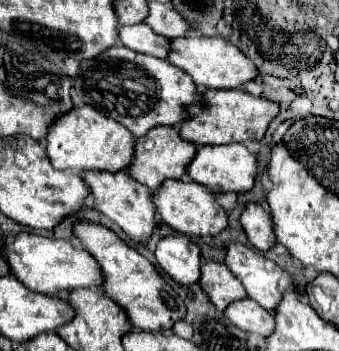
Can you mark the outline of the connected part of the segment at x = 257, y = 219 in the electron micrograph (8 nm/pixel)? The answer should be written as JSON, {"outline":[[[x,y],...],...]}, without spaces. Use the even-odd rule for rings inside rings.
{"outline":[[[247,204],[241,214],[241,224],[247,232],[249,242],[259,252],[267,252],[273,244],[277,244],[271,214],[261,204]]]}

